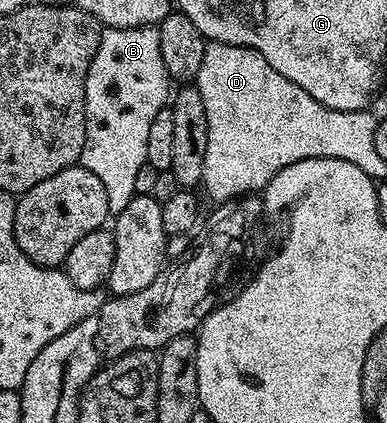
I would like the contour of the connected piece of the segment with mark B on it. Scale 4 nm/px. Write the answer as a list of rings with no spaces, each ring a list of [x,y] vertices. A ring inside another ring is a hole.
[[[138,26],[137,28],[117,28],[116,30],[107,28],[100,33],[97,52],[93,56],[93,60],[89,64],[89,72],[85,76],[85,148],[83,149],[81,165],[89,172],[93,172],[93,176],[97,176],[97,180],[101,180],[102,186],[105,187],[105,196],[109,200],[109,208],[112,215],[119,214],[121,208],[125,208],[125,204],[129,204],[129,200],[136,195],[133,184],[141,164],[147,162],[145,148],[147,147],[149,128],[153,125],[157,112],[161,112],[168,105],[172,94],[173,83],[169,72],[165,72],[165,60],[161,60],[161,40],[159,39],[159,31],[156,27]]]

